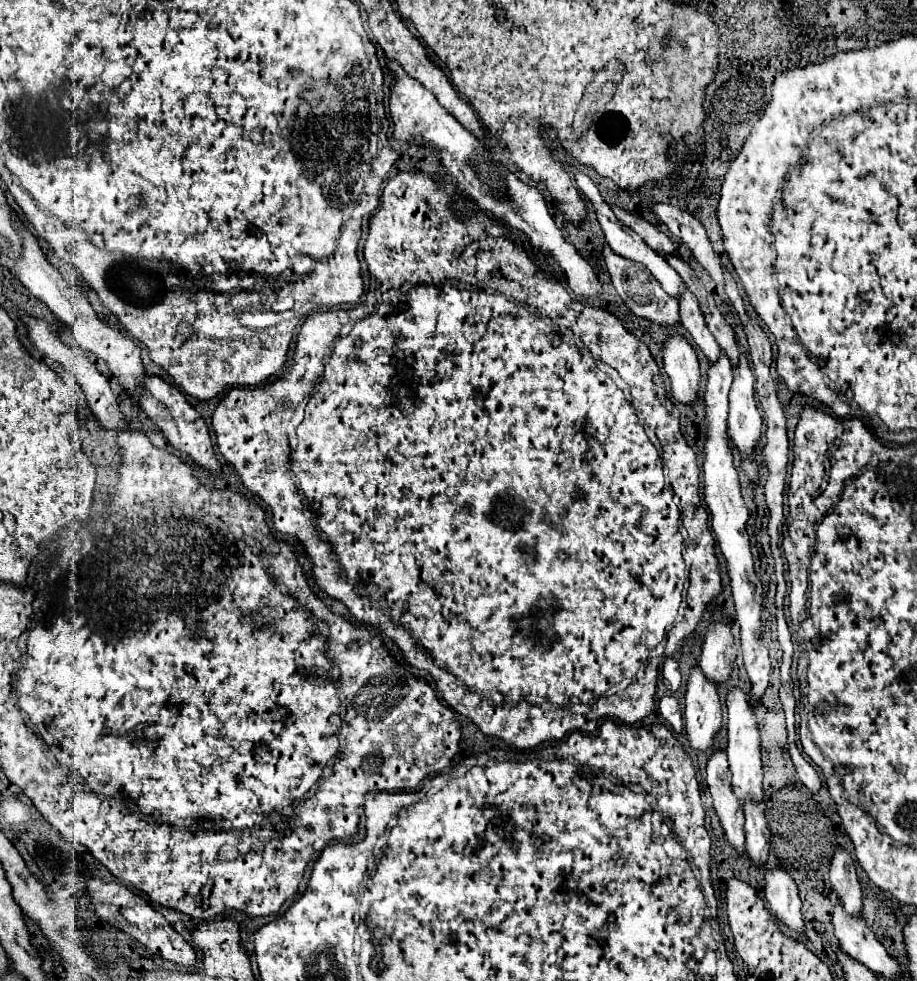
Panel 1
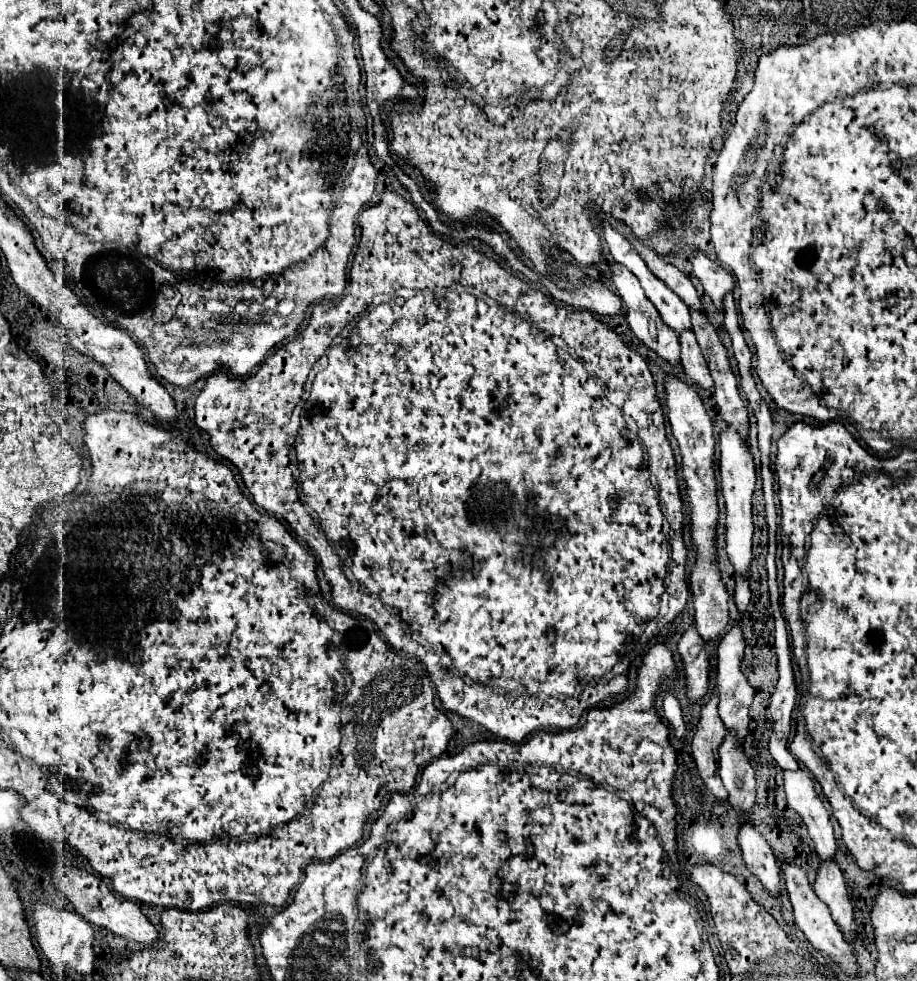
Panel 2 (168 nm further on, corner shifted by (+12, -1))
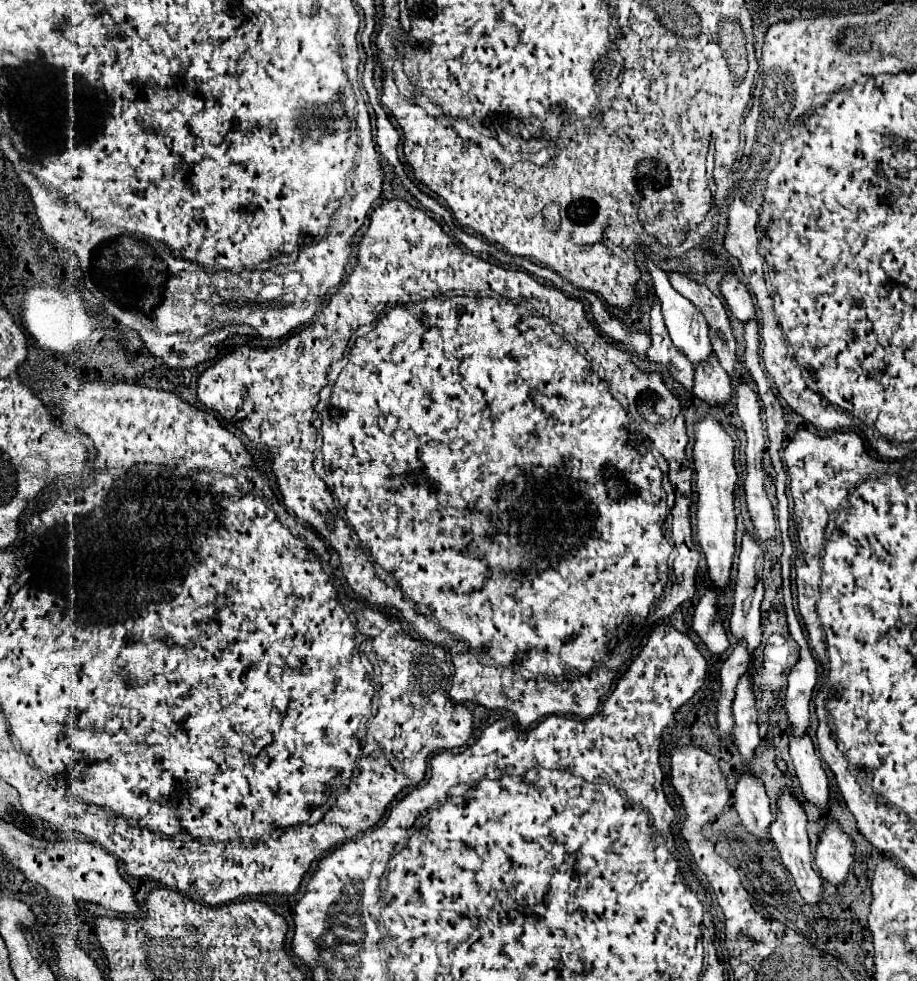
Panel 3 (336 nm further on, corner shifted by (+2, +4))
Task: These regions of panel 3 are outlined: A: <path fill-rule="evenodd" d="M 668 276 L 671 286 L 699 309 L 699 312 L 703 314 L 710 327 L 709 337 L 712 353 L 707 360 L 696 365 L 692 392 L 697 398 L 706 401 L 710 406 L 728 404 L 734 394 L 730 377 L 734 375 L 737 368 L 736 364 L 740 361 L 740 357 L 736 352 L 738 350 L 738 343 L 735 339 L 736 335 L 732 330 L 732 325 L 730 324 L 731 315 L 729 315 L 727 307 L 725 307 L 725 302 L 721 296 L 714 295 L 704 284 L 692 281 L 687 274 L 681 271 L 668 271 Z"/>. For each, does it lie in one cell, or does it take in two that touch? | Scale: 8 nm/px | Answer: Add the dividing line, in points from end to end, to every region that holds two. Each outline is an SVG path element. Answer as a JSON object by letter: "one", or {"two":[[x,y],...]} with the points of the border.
{"A":{"two":[[712,352],[720,366],[730,376]]}}

